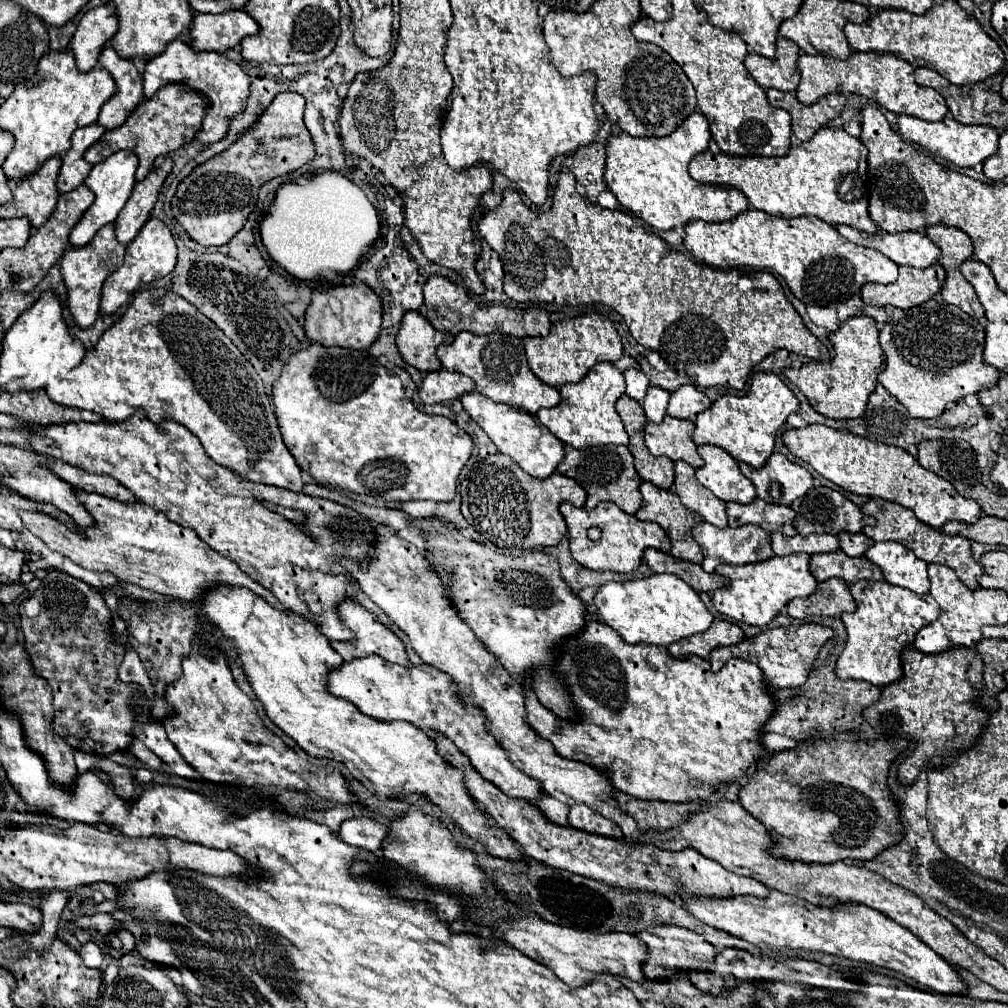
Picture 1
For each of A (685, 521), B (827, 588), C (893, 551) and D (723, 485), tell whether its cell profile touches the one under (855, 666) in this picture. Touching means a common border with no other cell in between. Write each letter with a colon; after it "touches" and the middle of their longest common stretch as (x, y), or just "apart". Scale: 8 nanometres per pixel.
A: apart
B: touches (853, 599)
C: touches (904, 588)
D: apart

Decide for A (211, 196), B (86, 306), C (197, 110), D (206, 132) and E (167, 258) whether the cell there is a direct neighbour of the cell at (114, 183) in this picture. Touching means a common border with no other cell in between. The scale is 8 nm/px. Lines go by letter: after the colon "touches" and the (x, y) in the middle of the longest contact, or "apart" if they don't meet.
A: apart
B: touches (93, 236)
C: touches (121, 150)
D: apart
E: apart

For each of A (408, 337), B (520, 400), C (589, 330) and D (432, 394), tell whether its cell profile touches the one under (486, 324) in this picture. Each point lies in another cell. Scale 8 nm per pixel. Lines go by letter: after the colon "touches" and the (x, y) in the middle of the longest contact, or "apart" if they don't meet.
A: touches (435, 327)
B: touches (489, 333)
C: touches (537, 336)
D: apart

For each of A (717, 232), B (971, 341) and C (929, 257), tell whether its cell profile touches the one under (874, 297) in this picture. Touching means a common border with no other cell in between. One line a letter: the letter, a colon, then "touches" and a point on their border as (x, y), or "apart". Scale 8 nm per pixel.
A: touches (880, 283)
B: touches (913, 306)
C: touches (918, 267)

